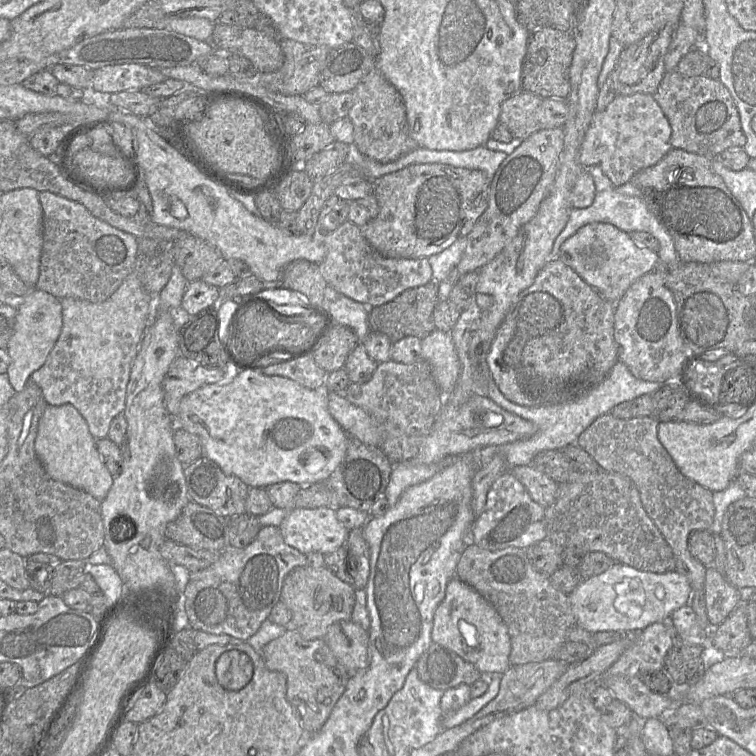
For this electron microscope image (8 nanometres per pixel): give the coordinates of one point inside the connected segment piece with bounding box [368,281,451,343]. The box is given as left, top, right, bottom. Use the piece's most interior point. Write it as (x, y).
(410, 313)

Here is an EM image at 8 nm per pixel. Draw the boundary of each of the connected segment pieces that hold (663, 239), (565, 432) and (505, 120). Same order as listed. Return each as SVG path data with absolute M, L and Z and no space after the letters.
M616 187L604 191L596 191L593 203L586 208L573 208L570 212L569 219L554 241L553 249L550 254L550 260L557 258L562 243L574 234L579 228L591 223L609 223L618 229L631 233L635 231L644 231L652 234L659 242L659 259L661 264L666 266L678 266L682 262L677 254L674 241L668 231L658 221L655 215L649 210L645 201L640 196L627 196L619 193Z
M618 361L608 375L596 386L590 388L579 398L557 404L543 406L525 406L507 399L499 390L492 377L483 378L484 396L491 399L504 410L513 413L538 427L537 433L527 439L507 443L502 446L488 446L478 451L478 468L480 464L489 460L493 455L502 455L508 469L516 466L530 465L536 455L548 450L562 450L575 444L580 434L589 427L598 417L611 411L616 405L631 401L644 394L653 394L664 384L660 382L645 381L636 378L627 366Z
M520 91L501 106L499 123L507 127L514 138L527 139L540 130L538 111L543 98Z

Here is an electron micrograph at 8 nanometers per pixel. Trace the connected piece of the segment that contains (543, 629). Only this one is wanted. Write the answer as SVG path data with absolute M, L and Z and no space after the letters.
M468 543L458 562L456 576L490 602L506 623L511 638L512 648L509 659L512 666L552 659L558 649L568 641L568 631L576 625L569 595L552 585L550 575L544 575L532 566L526 549L508 547L489 551L474 543Z

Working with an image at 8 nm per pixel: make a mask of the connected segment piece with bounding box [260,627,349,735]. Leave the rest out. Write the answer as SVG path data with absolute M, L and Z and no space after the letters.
M288 627L283 635L267 643L260 653L268 669L286 676L287 699L299 714L307 735L317 732L344 693L349 676L325 639L306 640L298 630Z

